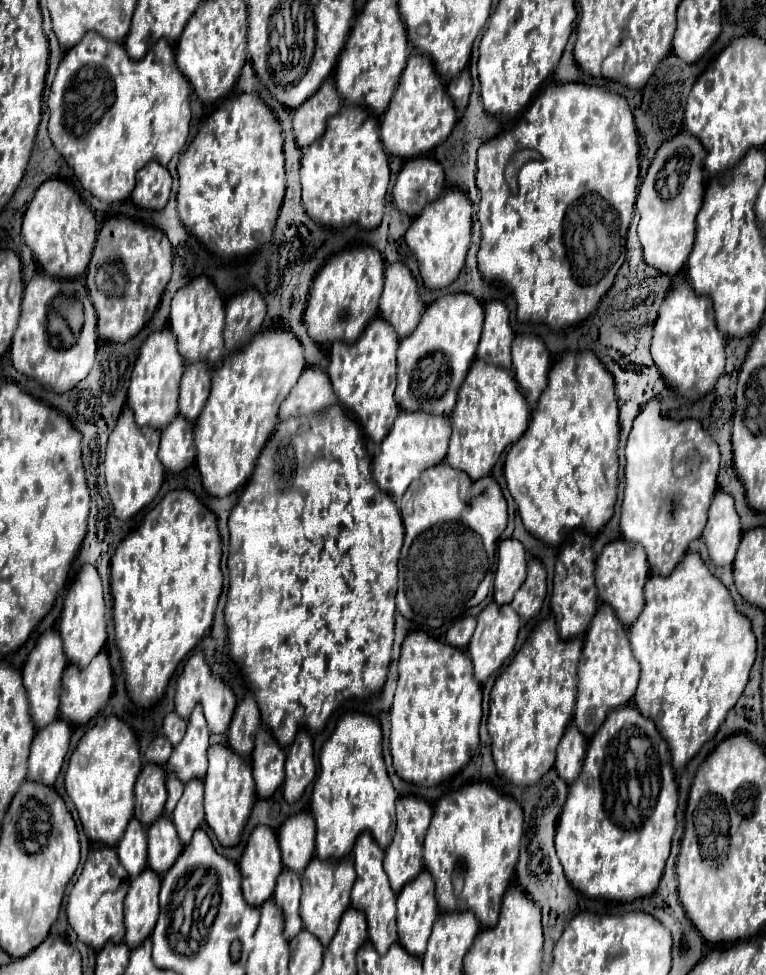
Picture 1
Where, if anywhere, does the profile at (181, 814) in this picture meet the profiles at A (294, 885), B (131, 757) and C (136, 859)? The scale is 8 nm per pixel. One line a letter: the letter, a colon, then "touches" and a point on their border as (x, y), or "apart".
A: apart
B: apart
C: apart

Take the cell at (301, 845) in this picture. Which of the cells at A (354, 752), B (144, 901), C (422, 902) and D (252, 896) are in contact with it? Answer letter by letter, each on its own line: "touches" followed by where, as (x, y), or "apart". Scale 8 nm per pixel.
A: touches (315, 831)
B: apart
C: apart
D: touches (280, 850)

